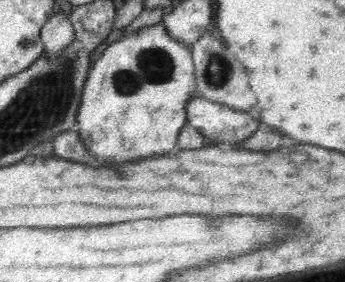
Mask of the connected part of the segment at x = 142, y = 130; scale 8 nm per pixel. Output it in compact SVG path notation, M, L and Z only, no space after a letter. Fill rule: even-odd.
M163 22L141 27L134 31L134 33L116 40L103 51L100 57L93 63L85 84L84 93L82 93L79 105L77 117L79 125L76 132L92 155L97 157L97 159L101 159L101 161L140 161L141 158L152 157L152 155L166 154L173 147L176 148L180 129L187 124L187 105L190 103L191 97L196 96L197 86L194 61L191 56L191 44L176 41L171 34L167 33L166 25Z

